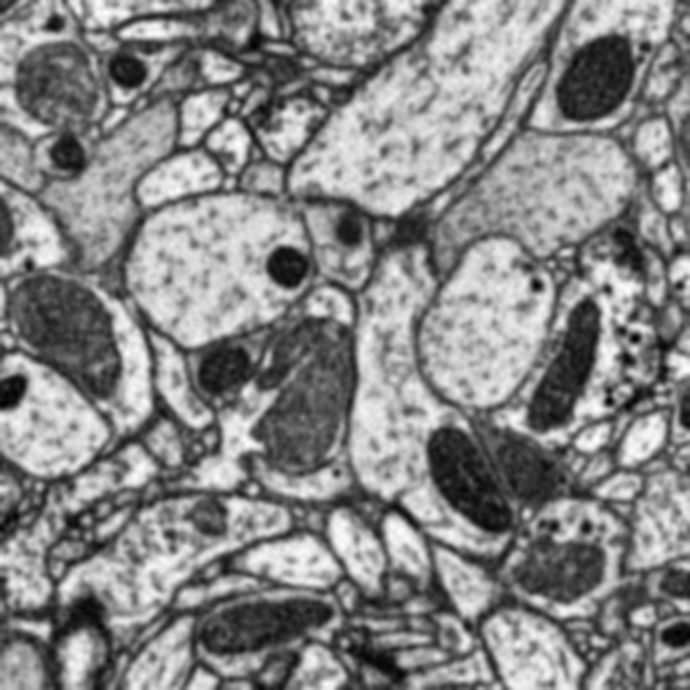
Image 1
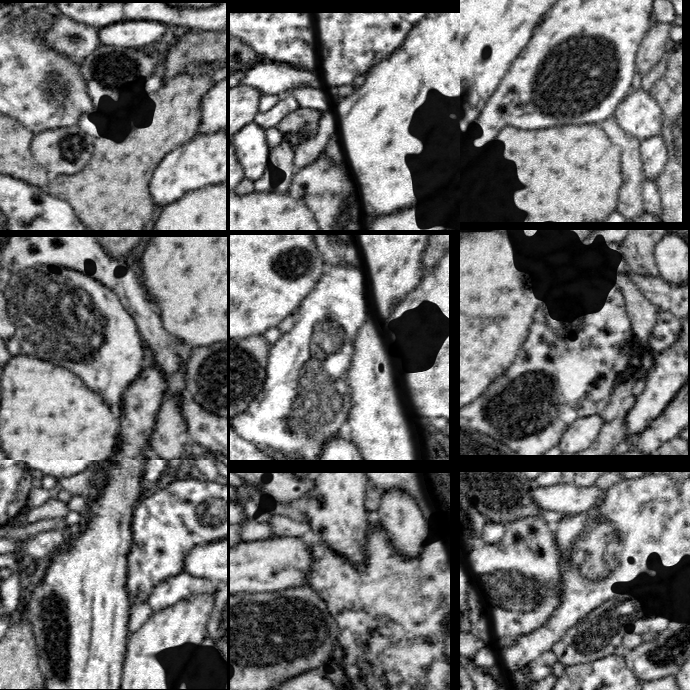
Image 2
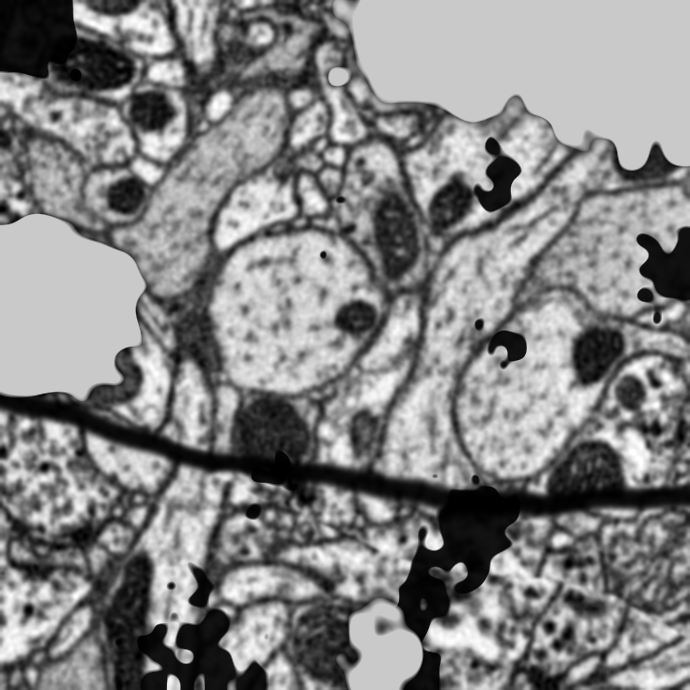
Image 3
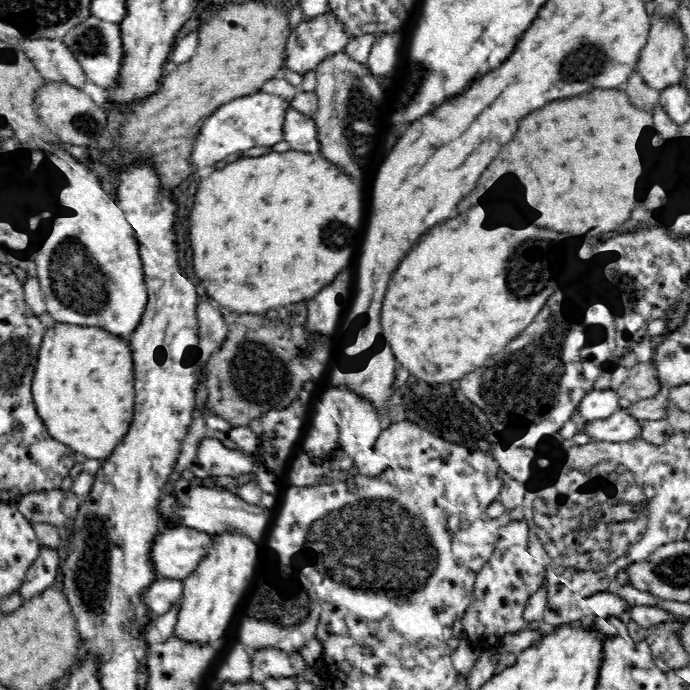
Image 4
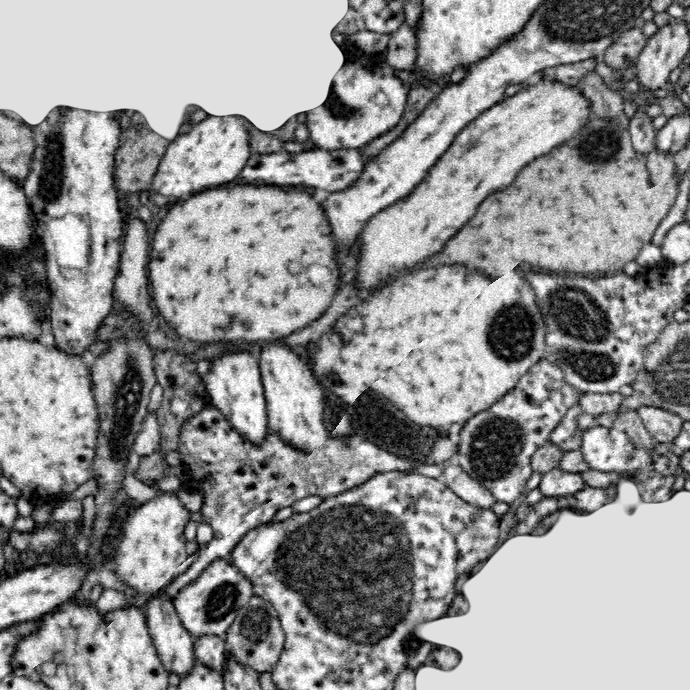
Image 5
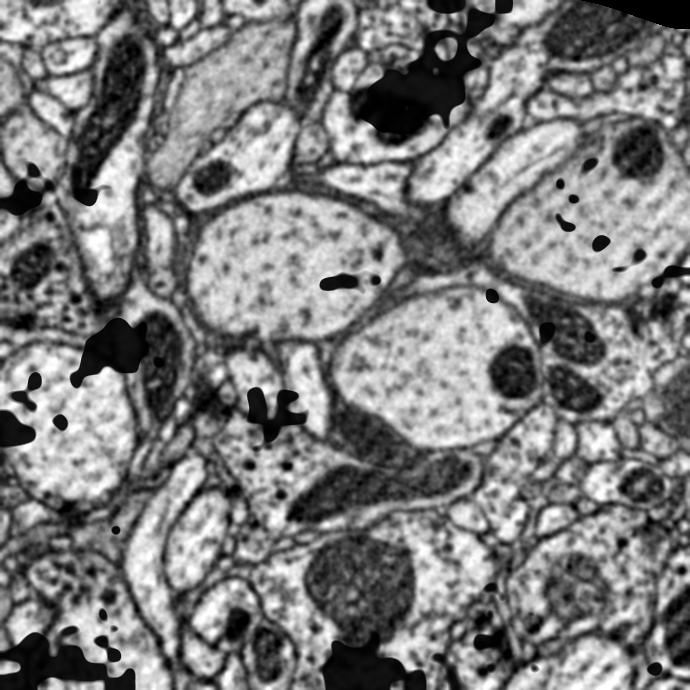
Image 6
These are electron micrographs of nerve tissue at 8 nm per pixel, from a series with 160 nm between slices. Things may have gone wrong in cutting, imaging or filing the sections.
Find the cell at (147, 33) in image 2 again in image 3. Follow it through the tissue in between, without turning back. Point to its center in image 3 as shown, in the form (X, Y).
(172, 72)

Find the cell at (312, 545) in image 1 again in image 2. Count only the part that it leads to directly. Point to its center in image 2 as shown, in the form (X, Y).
(272, 565)

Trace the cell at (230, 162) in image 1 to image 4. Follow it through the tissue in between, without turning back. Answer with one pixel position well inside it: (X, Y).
(302, 134)

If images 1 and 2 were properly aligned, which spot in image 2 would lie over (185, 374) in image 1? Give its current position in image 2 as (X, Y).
(193, 377)

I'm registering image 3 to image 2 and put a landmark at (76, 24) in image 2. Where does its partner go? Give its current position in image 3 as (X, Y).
(141, 59)

